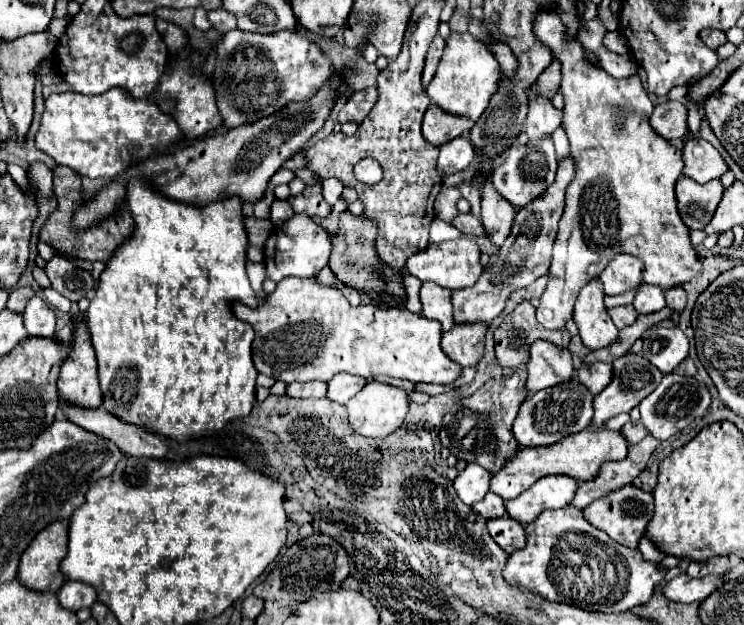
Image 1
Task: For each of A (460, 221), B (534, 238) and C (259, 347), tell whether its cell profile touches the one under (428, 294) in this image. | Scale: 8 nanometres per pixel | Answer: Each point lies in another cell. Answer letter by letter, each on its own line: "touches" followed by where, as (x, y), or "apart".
A: apart
B: touches (452, 308)
C: touches (434, 319)

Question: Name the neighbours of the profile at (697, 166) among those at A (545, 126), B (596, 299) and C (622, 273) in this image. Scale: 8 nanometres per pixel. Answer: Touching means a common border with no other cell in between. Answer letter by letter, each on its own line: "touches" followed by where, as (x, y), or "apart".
A: apart
B: apart
C: apart

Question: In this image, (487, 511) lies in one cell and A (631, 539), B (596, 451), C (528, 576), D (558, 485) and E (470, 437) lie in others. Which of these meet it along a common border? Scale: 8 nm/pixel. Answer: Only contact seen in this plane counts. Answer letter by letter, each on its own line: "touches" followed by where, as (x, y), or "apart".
A: apart
B: touches (497, 495)
C: apart
D: touches (505, 508)
E: apart

